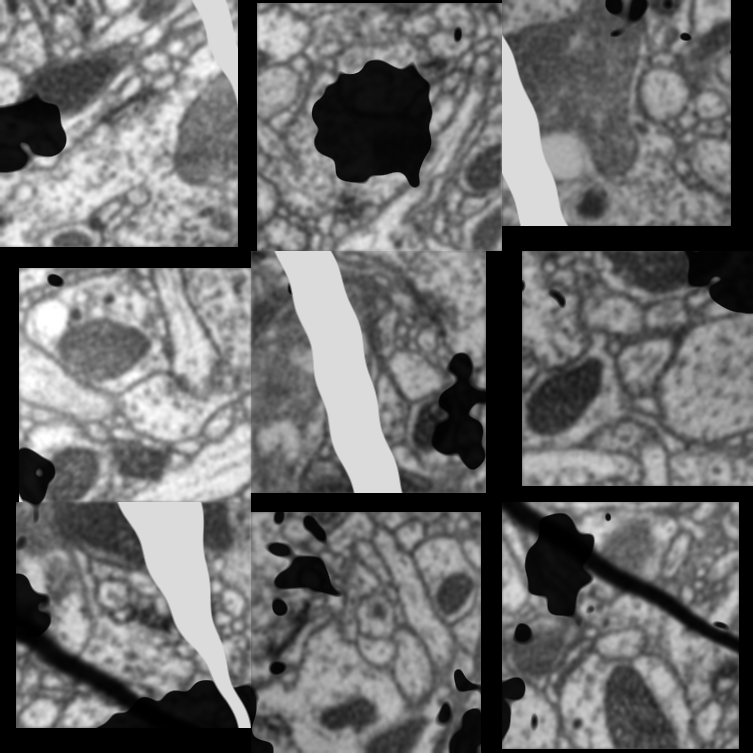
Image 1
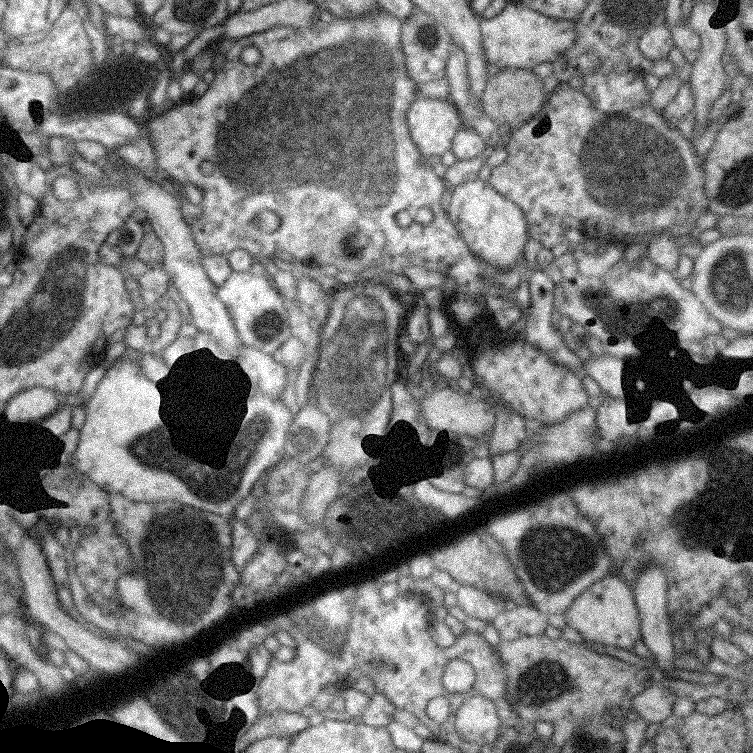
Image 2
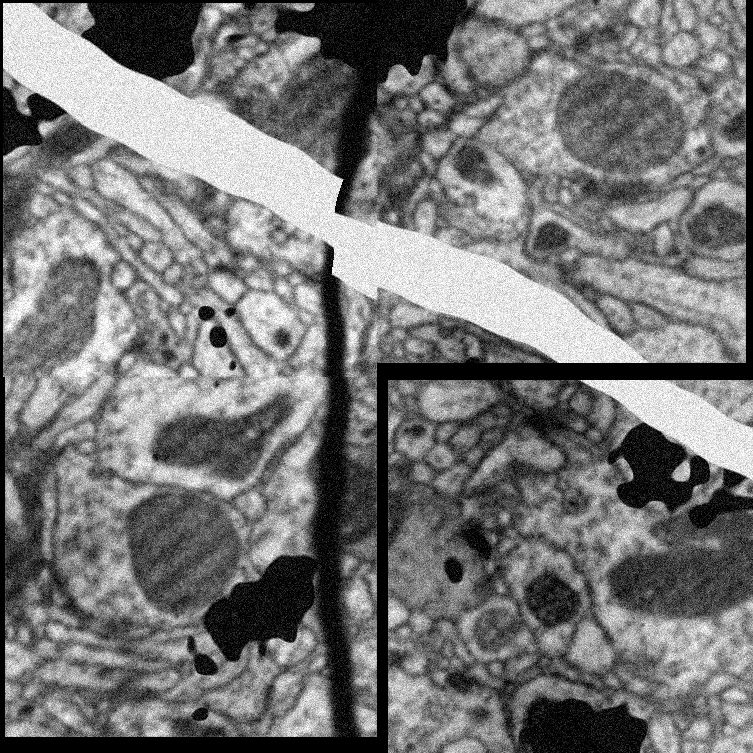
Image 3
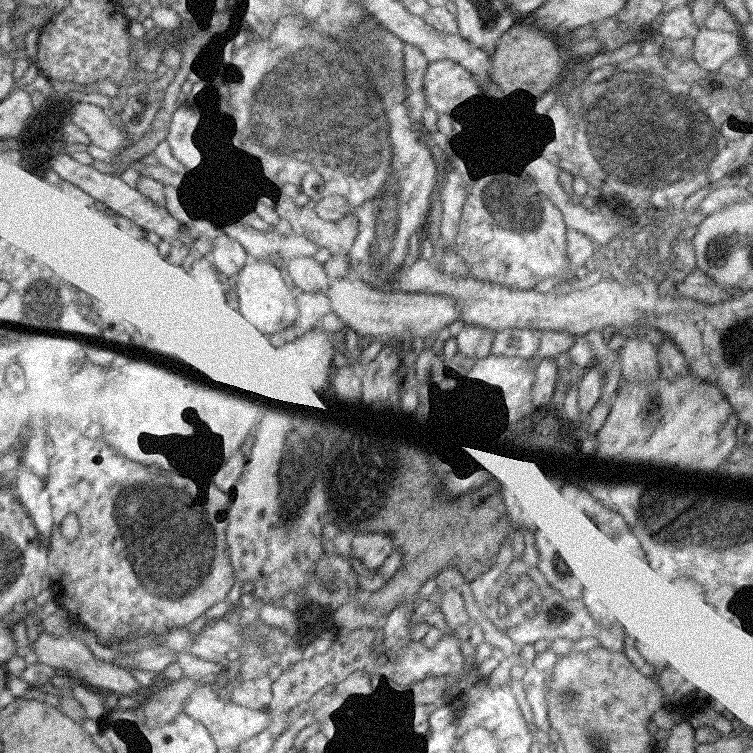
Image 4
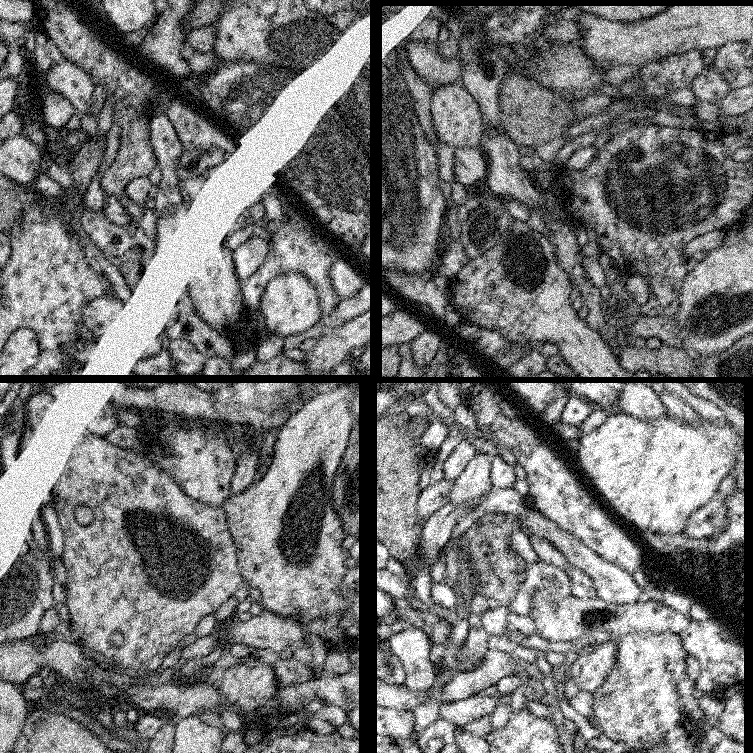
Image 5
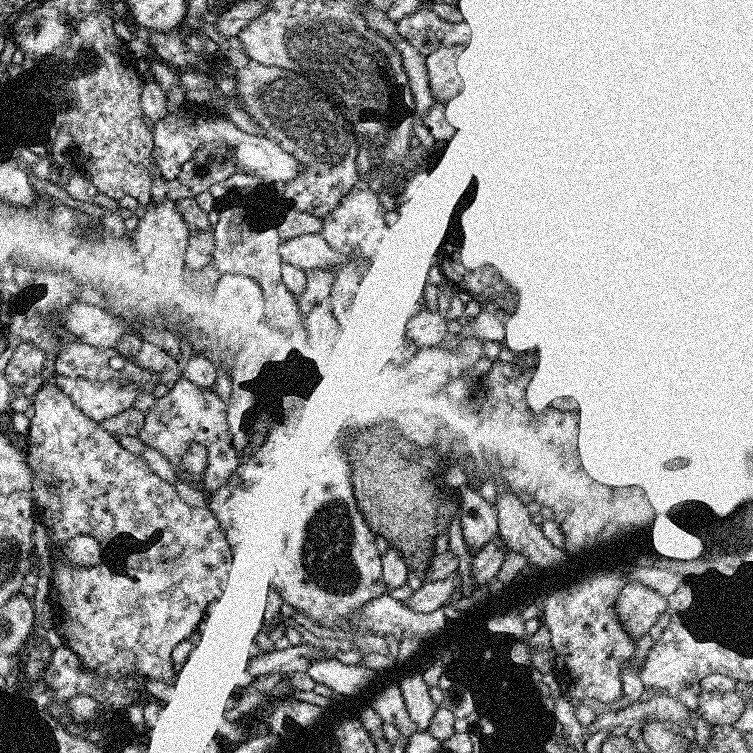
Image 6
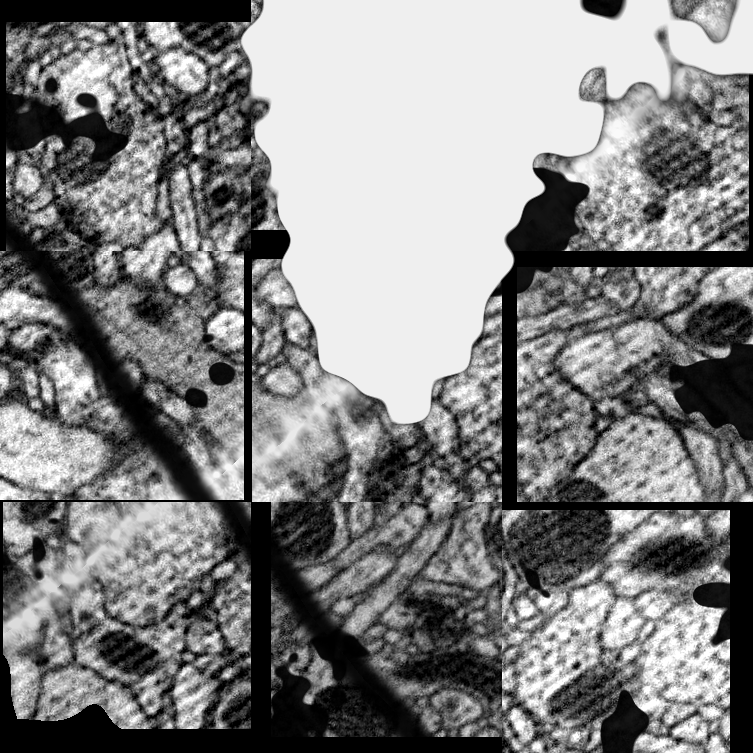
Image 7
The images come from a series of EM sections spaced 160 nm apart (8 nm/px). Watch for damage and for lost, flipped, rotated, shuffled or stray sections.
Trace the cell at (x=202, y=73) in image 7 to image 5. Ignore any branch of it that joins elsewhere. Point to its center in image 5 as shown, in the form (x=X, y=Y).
(x=132, y=8)

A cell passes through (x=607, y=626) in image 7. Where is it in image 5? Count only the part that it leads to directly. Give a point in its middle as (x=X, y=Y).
(x=638, y=702)

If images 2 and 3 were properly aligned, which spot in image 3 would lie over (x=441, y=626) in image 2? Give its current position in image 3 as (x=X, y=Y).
(x=428, y=668)

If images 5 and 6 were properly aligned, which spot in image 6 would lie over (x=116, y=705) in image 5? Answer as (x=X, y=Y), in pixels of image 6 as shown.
(x=103, y=695)

